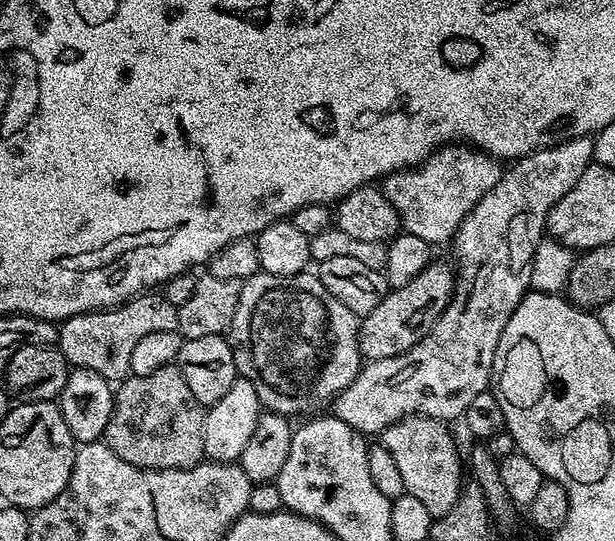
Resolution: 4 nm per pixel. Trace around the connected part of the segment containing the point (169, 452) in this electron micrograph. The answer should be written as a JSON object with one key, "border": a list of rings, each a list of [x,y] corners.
{"border":[[[170,364],[161,370],[153,370],[153,374],[144,376],[128,375],[114,389],[114,394],[113,414],[109,418],[105,442],[109,450],[117,454],[117,458],[138,468],[148,468],[150,472],[181,470],[192,468],[194,464],[204,463],[203,418],[205,408],[197,402],[197,398],[193,398],[193,390],[189,390],[189,385],[185,382],[185,374],[181,374],[178,366]]]}

